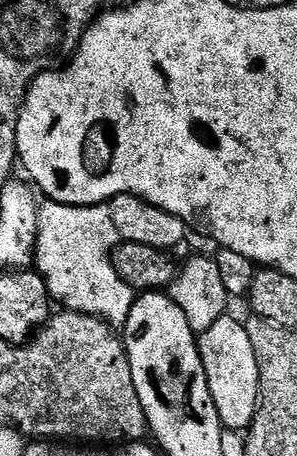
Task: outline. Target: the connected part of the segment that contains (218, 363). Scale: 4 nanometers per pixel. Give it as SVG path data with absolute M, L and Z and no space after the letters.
M225 314L199 335L198 345L220 422L227 430L247 431L256 415L260 397L260 365L247 325L231 314Z

